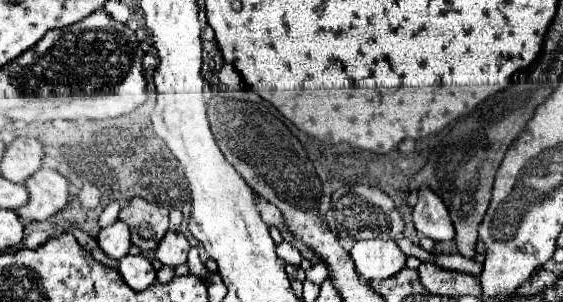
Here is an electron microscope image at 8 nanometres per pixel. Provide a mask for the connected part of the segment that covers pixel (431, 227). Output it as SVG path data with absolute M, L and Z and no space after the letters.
M427 186L419 188L417 204L413 208L413 224L435 242L449 242L455 238L455 228L443 200Z

